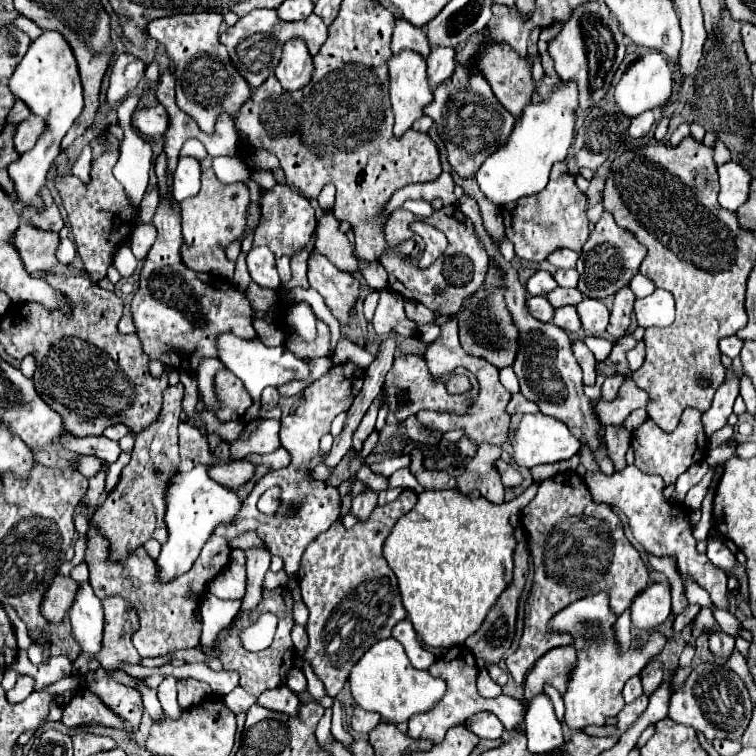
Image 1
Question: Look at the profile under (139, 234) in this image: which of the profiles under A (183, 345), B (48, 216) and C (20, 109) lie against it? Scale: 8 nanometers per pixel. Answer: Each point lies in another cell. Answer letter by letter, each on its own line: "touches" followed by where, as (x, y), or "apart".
A: touches (154, 240)
B: apart
C: apart

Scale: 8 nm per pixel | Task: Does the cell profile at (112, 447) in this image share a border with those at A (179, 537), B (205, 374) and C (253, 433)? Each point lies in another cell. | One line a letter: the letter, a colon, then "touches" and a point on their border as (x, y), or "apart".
A: apart
B: apart
C: apart

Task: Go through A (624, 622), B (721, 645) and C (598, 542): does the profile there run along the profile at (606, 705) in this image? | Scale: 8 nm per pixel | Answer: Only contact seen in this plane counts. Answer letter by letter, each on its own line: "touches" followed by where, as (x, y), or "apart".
A: touches (616, 638)
B: apart
C: touches (575, 601)

